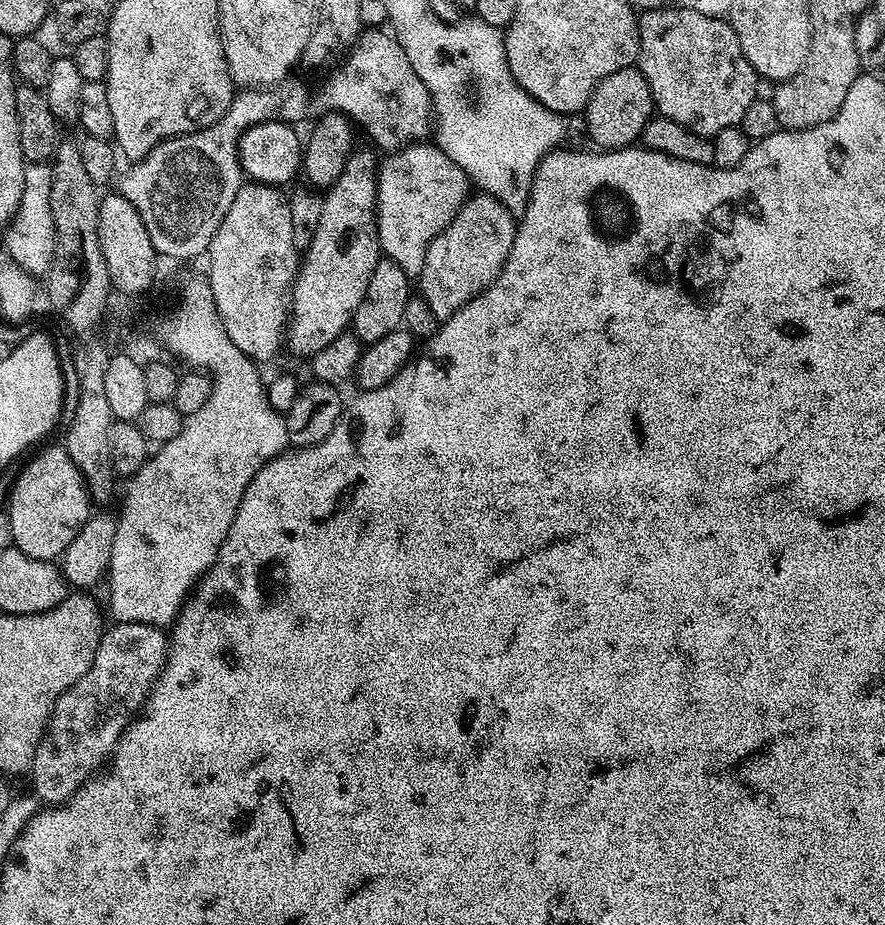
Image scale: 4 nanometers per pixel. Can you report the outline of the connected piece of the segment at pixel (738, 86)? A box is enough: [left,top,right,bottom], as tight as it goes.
[638,6,758,138]

